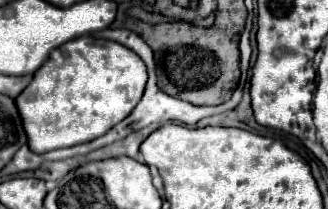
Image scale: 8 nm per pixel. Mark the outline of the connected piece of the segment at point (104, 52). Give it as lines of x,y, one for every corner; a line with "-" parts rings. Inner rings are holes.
86,35
53,49
46,55
46,63
34,73
32,83
22,91
22,95
16,97
16,105
24,119
24,131
28,135
30,149
34,153
46,153
60,147
72,147
84,141
92,141
108,133
114,125
126,119
130,111
134,111
134,107
142,99
146,81
148,73
142,59
116,41

